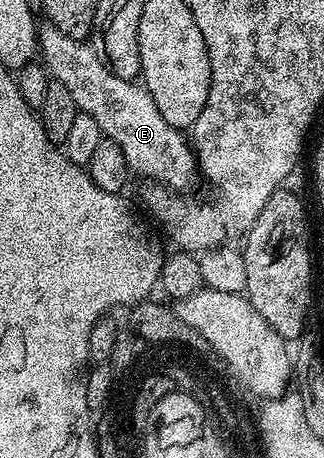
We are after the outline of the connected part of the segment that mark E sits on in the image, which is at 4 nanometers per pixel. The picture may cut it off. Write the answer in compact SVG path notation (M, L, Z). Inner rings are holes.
M49 23L43 24L38 31L40 61L47 74L64 83L76 107L96 119L103 138L124 151L127 168L174 191L188 188L196 178L197 158L187 134L165 121L145 85L137 80L120 79L110 70L99 50L86 44L90 43L64 35L64 31Z

